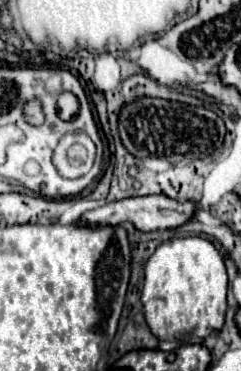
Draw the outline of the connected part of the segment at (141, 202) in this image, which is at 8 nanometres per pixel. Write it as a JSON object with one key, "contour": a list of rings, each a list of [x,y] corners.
{"contour":[[[143,196],[143,198],[125,198],[125,200],[117,200],[117,202],[109,202],[97,210],[89,210],[85,212],[79,222],[83,224],[91,224],[91,226],[105,226],[105,224],[111,224],[111,226],[117,226],[117,224],[123,224],[123,222],[131,222],[135,224],[137,230],[143,230],[143,232],[149,232],[149,230],[175,230],[183,224],[187,224],[189,220],[193,220],[193,216],[197,214],[197,204],[191,202],[191,200],[185,200],[185,202],[179,202],[179,200],[173,200],[169,196]]]}

